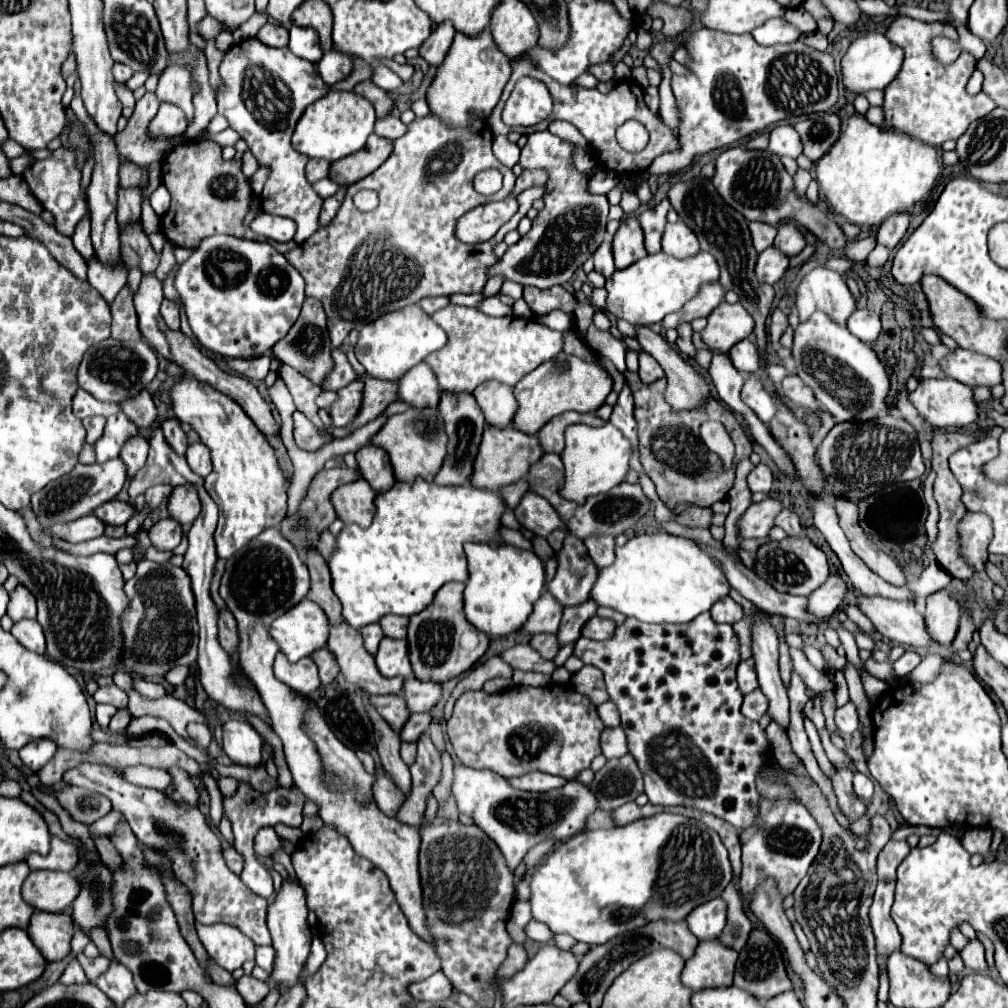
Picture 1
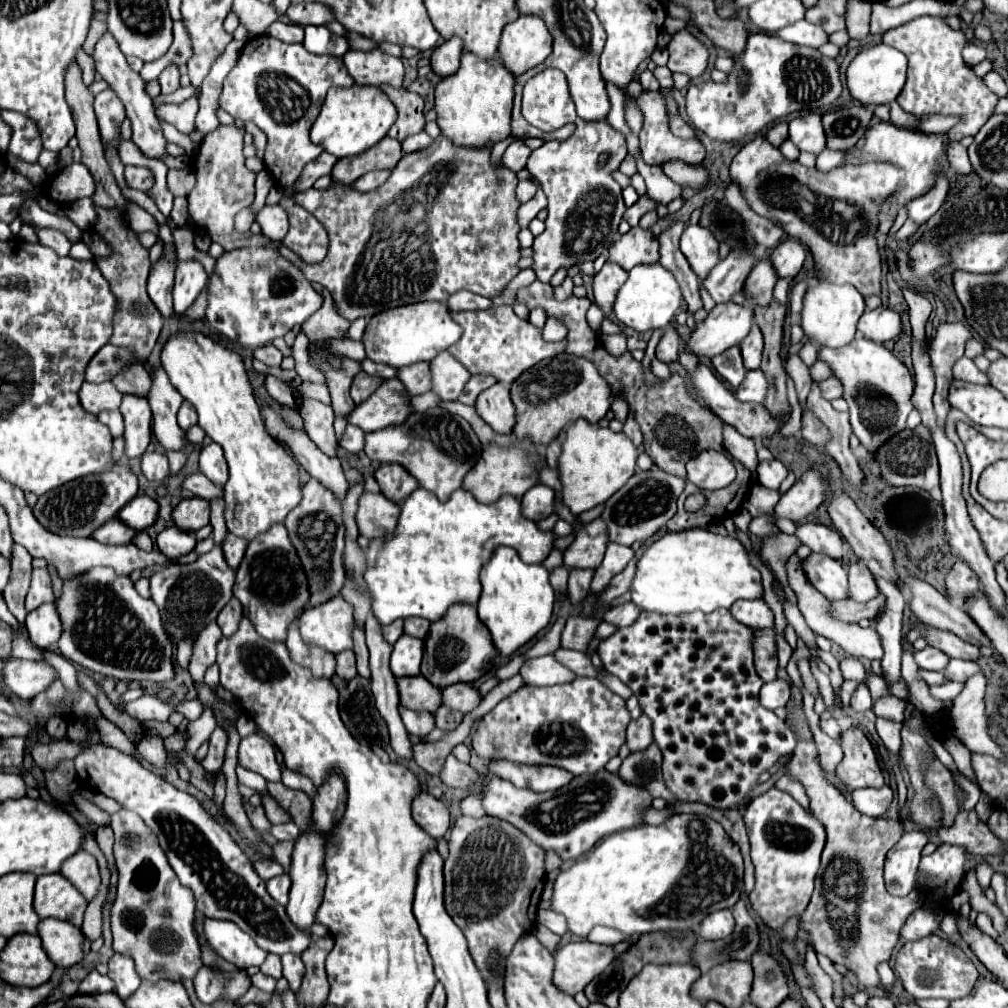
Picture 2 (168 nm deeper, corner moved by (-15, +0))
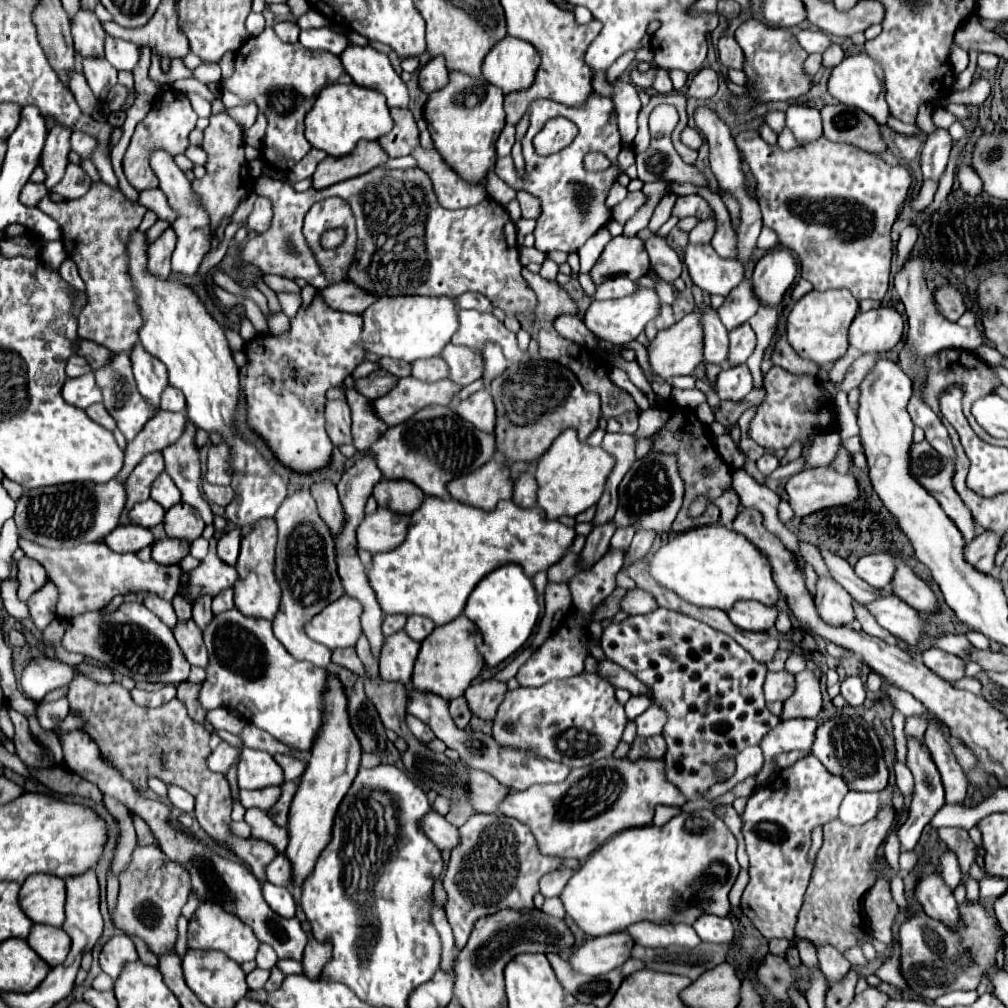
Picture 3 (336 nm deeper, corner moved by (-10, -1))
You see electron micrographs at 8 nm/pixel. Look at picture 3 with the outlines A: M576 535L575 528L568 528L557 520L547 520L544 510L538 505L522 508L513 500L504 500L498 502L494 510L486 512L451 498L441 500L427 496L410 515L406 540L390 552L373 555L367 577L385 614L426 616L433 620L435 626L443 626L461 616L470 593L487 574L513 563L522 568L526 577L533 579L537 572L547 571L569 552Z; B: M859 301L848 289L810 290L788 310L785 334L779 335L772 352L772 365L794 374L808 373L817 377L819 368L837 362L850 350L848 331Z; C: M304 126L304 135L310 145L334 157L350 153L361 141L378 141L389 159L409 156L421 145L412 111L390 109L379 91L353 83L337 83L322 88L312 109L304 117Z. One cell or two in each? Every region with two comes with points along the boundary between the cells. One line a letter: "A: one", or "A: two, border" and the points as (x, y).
A: one
B: two, border (786, 334), (787, 342), (800, 357), (812, 361), (820, 367)
C: two, border (391, 109), (391, 129), (376, 140)

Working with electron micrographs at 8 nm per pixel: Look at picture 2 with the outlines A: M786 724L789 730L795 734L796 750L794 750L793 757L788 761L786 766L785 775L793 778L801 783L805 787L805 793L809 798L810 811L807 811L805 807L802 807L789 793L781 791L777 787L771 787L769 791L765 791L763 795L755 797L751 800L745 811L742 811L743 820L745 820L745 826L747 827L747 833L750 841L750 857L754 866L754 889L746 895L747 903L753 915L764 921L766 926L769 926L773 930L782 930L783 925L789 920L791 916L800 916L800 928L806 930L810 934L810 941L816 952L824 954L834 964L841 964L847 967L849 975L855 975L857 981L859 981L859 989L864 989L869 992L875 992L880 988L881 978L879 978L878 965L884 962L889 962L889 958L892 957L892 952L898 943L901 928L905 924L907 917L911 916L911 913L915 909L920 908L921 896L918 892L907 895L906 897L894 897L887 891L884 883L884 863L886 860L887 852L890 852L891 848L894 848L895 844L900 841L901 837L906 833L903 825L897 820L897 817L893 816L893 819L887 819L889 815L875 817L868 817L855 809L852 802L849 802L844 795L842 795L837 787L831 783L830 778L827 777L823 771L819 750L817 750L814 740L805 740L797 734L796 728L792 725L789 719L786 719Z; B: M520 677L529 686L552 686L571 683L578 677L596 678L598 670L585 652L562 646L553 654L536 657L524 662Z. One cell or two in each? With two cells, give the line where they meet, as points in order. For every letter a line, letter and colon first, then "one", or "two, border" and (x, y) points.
A: two, border (812, 811), (812, 814), (824, 826), (826, 841), (813, 882), (813, 890), (800, 916)
B: two, border (551, 655), (564, 666), (575, 676)

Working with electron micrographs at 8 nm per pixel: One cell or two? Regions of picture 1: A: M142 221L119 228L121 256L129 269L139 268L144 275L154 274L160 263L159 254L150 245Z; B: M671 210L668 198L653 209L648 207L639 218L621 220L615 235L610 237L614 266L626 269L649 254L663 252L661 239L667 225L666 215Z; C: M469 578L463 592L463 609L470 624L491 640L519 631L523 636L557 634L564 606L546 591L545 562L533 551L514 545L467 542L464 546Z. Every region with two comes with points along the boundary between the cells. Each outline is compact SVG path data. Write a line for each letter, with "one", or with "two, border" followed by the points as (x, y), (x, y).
A: one
B: two, border (638, 218), (637, 220), (643, 234), (644, 248), (649, 253)
C: two, border (546, 591), (533, 605), (528, 618), (517, 630)

